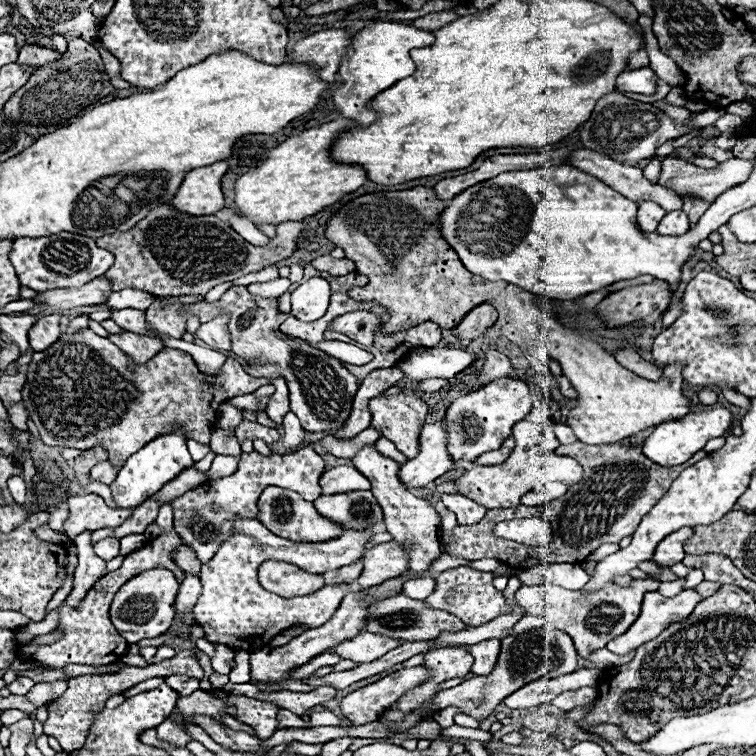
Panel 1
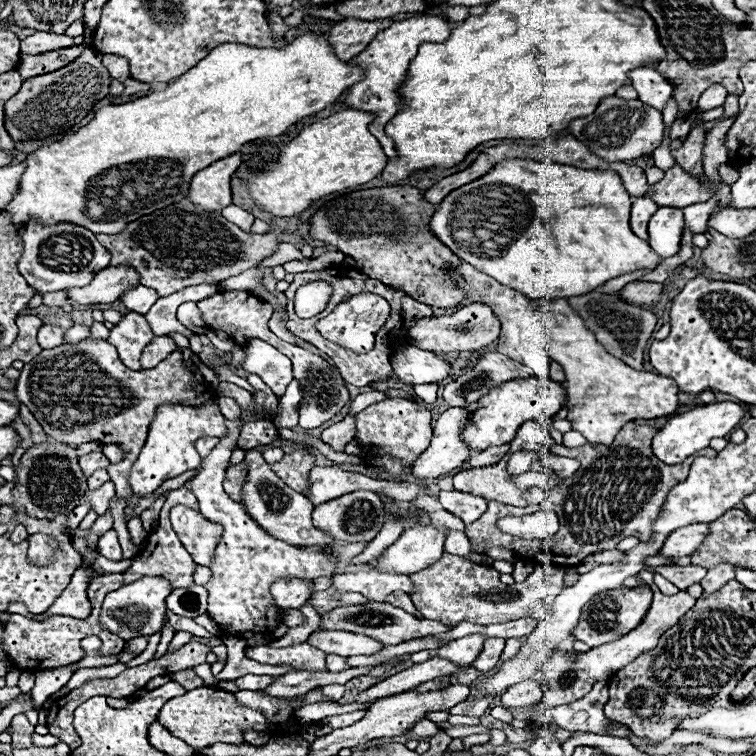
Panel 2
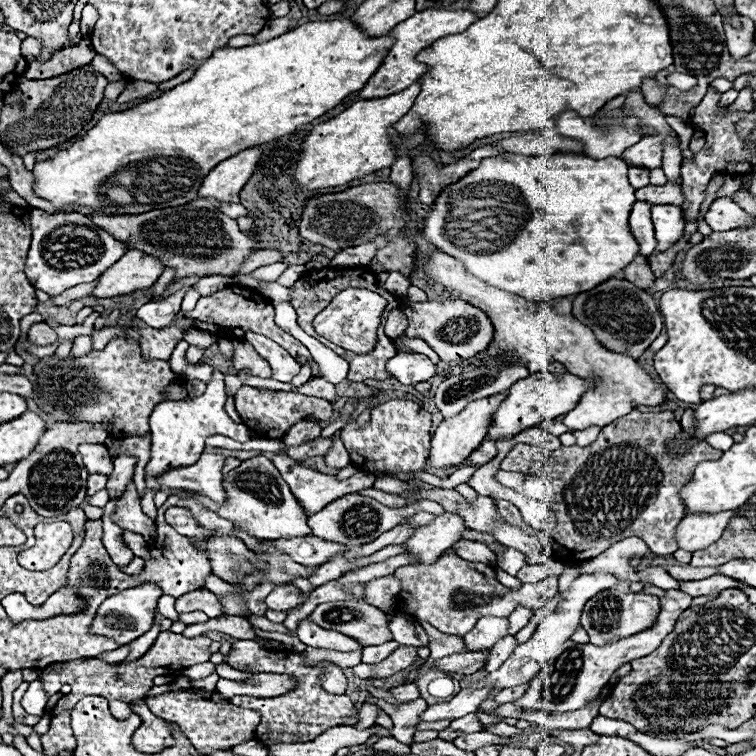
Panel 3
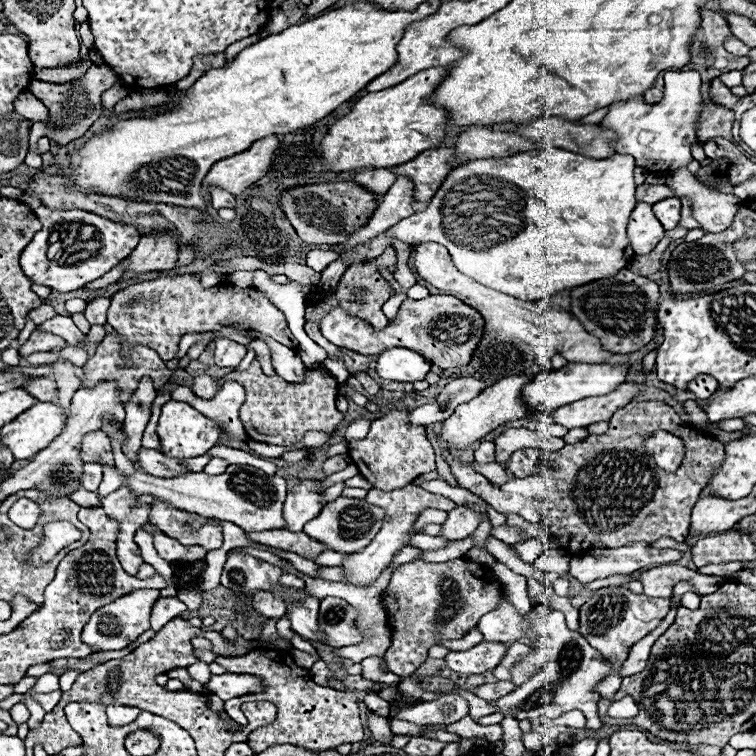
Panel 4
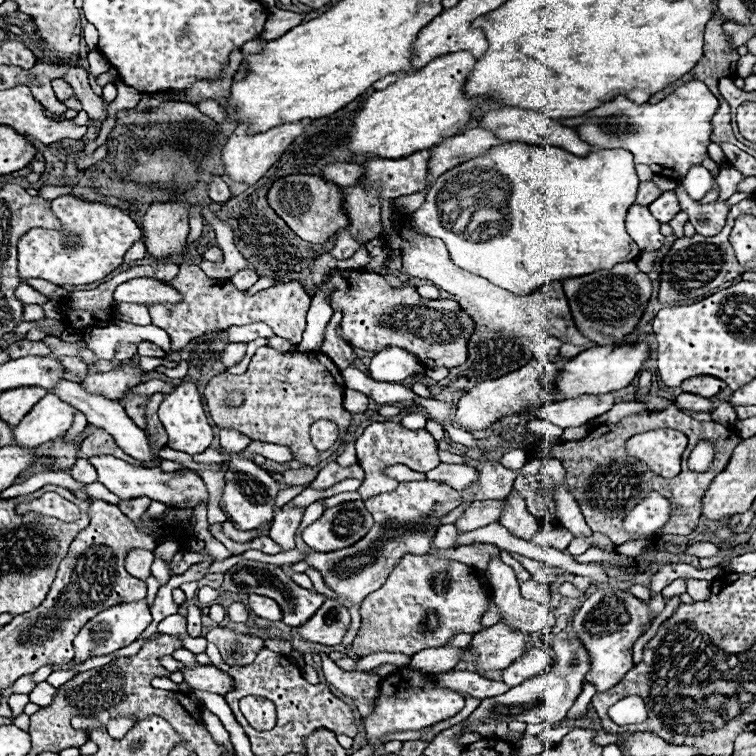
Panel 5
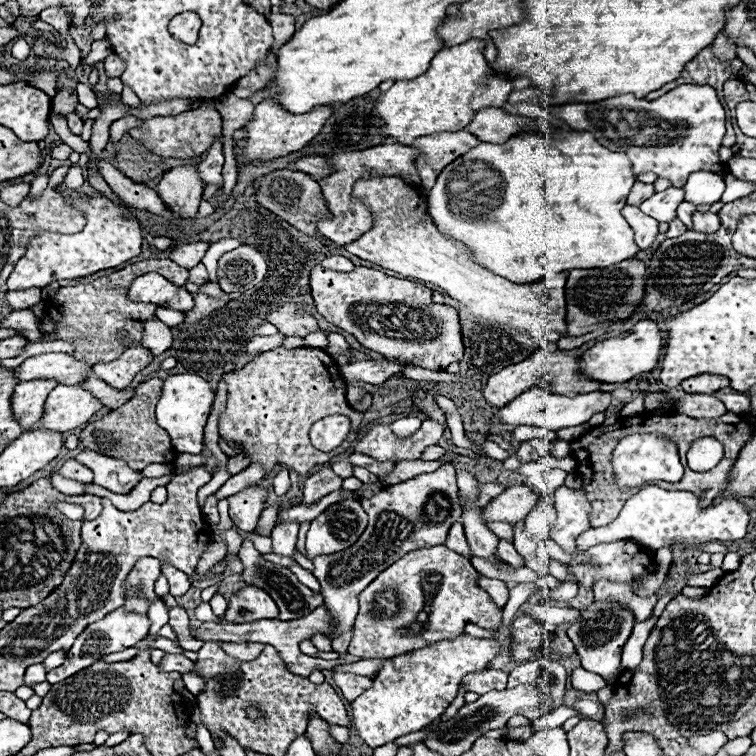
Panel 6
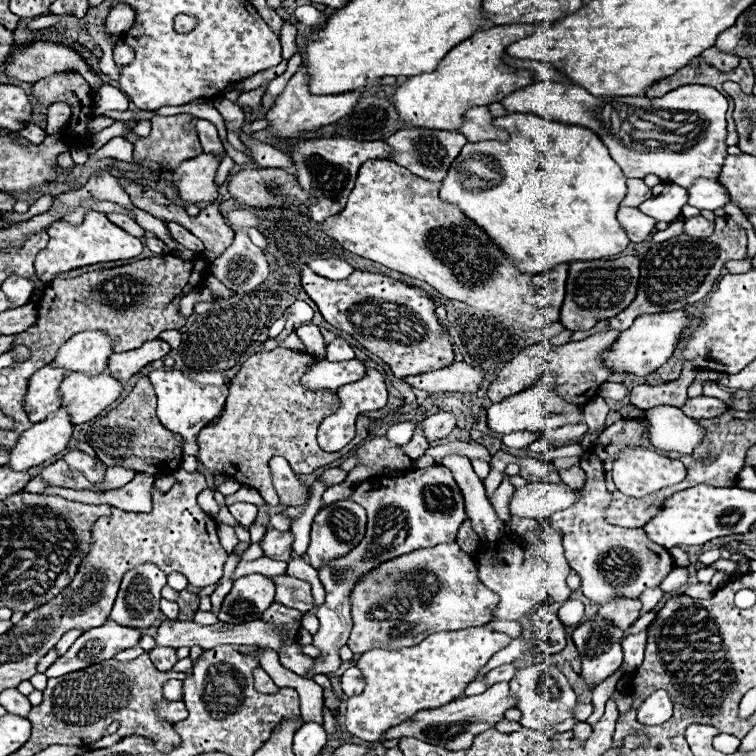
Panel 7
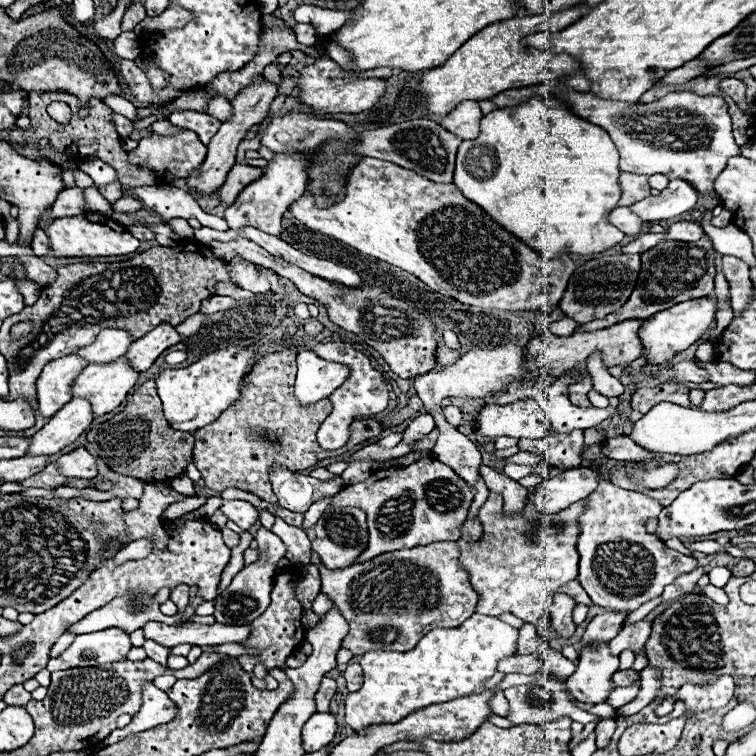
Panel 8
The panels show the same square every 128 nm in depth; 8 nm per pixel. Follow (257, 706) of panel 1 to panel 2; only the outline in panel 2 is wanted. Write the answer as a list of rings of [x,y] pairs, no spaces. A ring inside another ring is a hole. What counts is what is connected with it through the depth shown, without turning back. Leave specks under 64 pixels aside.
[[[200,686],[192,692],[186,692],[182,696],[168,700],[164,704],[164,708],[160,710],[158,720],[166,730],[170,730],[176,738],[188,742],[188,746],[192,746],[194,750],[202,750],[212,744],[218,744],[218,742],[242,744],[244,742],[244,738],[242,738],[244,728],[252,728],[258,732],[270,730],[268,720],[264,718],[264,714],[260,710],[246,708],[236,702],[234,694],[224,692],[224,690],[216,690],[216,688],[208,688],[208,686]]]

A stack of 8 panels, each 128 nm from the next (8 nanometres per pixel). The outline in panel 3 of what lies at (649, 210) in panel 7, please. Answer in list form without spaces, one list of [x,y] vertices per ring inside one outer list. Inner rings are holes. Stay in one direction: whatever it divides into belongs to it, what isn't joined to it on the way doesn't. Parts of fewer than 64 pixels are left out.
[[[672,204],[652,206],[652,224],[654,224],[654,236],[656,236],[656,250],[652,254],[666,252],[684,234],[682,208]]]

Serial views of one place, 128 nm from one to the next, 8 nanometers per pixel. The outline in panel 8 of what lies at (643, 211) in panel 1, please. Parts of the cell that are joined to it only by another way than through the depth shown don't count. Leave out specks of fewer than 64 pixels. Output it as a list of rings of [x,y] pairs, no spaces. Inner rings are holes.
[[[614,208],[612,212],[610,212],[610,222],[616,226],[616,228],[620,228],[626,236],[638,236],[640,232],[642,232],[642,224],[644,224],[644,220],[640,220],[630,208]]]

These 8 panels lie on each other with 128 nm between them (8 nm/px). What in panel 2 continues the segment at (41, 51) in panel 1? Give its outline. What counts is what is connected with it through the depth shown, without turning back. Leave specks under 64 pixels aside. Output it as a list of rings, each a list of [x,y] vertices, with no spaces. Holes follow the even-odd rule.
[[[84,44],[72,46],[72,48],[60,48],[44,54],[20,54],[18,72],[26,80],[32,76],[48,74],[52,70],[60,70],[60,66],[66,66],[68,62],[72,62],[72,58],[80,56],[82,50],[84,50]]]

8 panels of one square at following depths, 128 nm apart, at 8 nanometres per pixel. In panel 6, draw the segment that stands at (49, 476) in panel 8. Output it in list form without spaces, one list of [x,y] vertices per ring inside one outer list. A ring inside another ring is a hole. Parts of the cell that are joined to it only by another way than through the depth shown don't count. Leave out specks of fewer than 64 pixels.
[[[66,460],[66,464],[60,468],[58,474],[64,476],[64,478],[70,478],[70,480],[80,480],[80,482],[84,482],[84,484],[90,484],[90,482],[92,482],[92,470],[84,468],[84,466],[82,466],[80,462],[76,462],[76,460]],[[154,463],[148,465],[146,468],[144,468],[144,470],[140,471],[140,474],[142,475],[142,477],[159,478],[170,473],[172,469],[172,464],[169,464],[168,466],[168,464]]]

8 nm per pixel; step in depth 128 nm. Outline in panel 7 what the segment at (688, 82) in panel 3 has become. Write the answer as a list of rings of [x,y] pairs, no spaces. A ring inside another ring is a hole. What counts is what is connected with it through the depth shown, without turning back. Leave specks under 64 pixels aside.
[[[554,80],[536,82],[530,84],[526,90],[518,90],[516,94],[510,94],[502,100],[502,106],[508,112],[530,112],[540,114],[550,120],[572,124],[572,126],[584,126],[600,136],[600,140],[608,146],[610,156],[622,166],[626,178],[644,178],[646,174],[656,174],[662,182],[674,184],[674,178],[680,178],[680,186],[690,188],[696,178],[718,178],[726,152],[726,110],[728,100],[710,86],[700,84],[686,84],[680,86],[662,98],[646,98],[646,96],[592,96],[584,88],[576,84],[562,84]],[[672,114],[684,114],[684,120],[674,124]]]

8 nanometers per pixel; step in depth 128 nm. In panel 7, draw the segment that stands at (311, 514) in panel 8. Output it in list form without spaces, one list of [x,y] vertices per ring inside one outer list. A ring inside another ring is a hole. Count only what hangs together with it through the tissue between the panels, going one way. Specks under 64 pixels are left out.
[[[348,482],[336,484],[336,486],[328,488],[328,492],[324,492],[322,504],[326,506],[326,504],[332,504],[332,502],[336,502],[336,500],[346,500],[346,498],[350,498],[352,490],[354,490],[354,486],[348,486]]]

